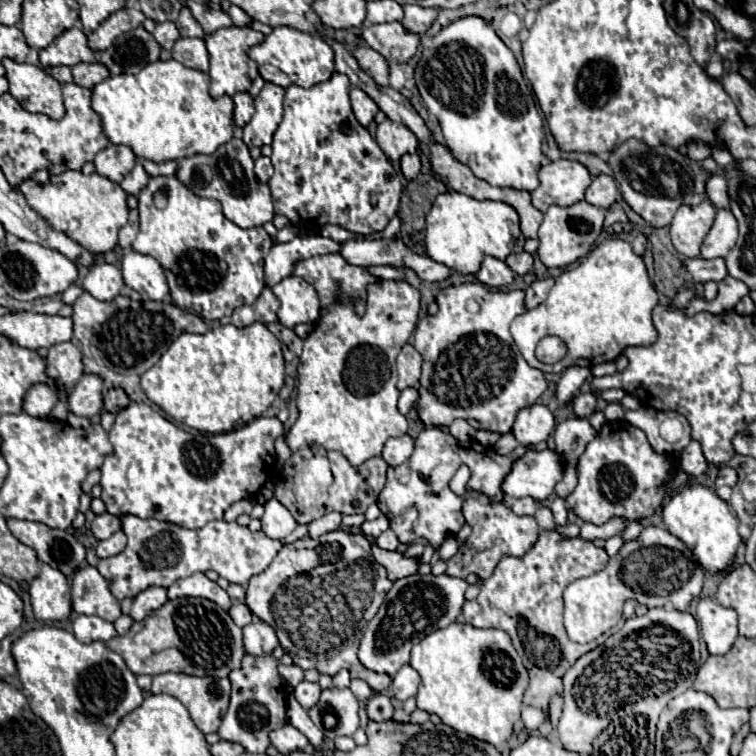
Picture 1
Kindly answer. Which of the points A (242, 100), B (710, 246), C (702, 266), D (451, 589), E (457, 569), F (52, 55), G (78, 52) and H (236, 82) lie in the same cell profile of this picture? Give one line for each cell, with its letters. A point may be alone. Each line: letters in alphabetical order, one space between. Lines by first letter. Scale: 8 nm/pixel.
A
B
C
D
E
F G
H

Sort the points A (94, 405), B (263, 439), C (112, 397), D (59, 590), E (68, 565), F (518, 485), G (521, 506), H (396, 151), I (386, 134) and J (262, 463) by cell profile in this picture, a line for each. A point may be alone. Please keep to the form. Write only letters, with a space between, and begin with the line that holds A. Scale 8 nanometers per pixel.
A
B J
C
D
E
F
G
H I

